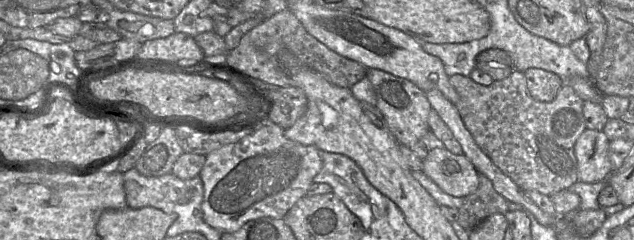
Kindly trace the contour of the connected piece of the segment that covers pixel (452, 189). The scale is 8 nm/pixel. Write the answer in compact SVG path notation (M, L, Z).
M445 147L435 148L423 159L422 171L444 192L466 197L479 186L479 173L464 154L453 154Z

